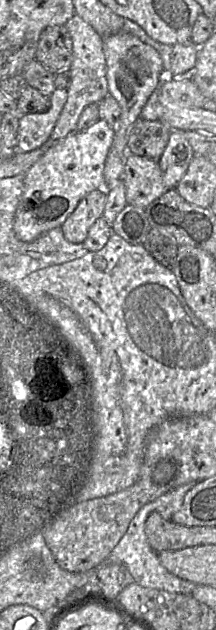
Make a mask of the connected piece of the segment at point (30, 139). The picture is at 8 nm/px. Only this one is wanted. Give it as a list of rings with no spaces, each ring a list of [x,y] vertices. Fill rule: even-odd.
[[[55,89],[49,96],[50,106],[45,112],[26,114],[19,119],[18,152],[29,152],[47,146],[66,103],[67,89]]]

